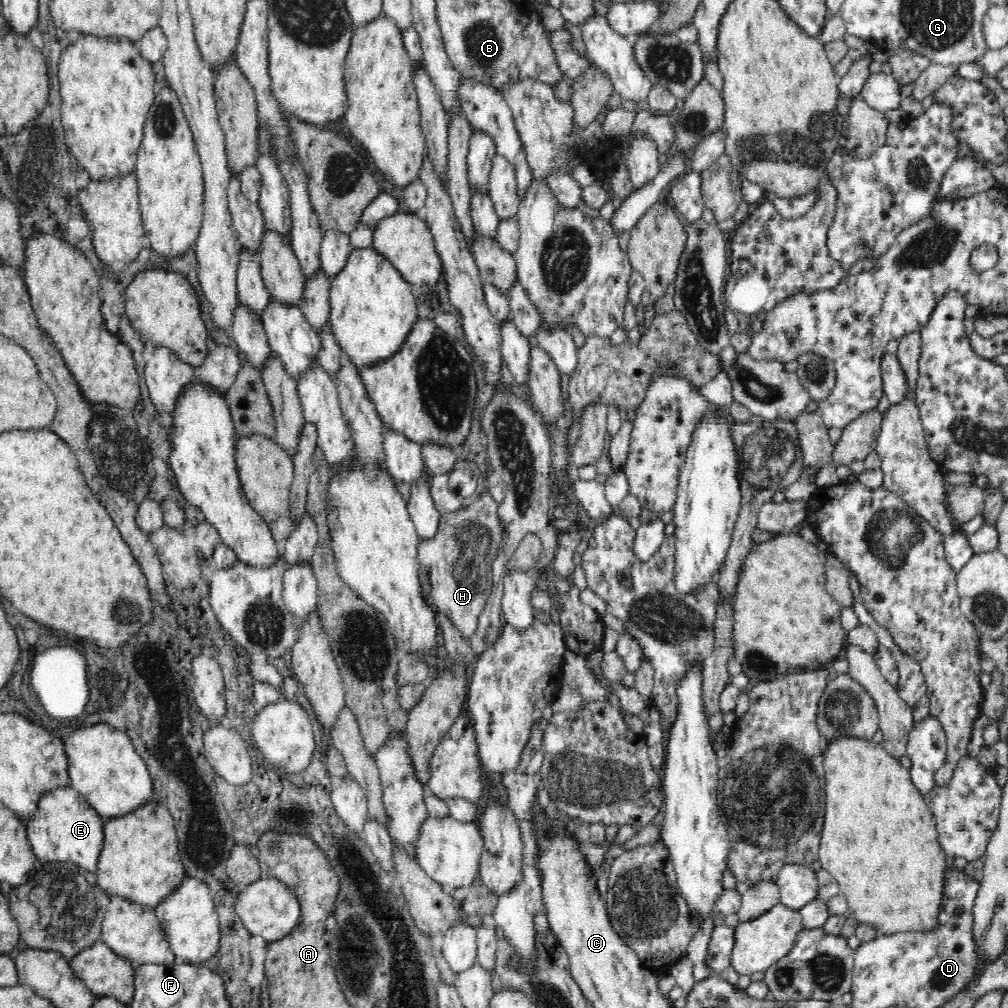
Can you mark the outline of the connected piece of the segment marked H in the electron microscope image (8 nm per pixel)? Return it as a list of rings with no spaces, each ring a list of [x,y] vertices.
[[[485,488],[481,494],[468,508],[462,508],[455,512],[441,515],[437,534],[432,539],[422,539],[418,536],[417,561],[420,572],[426,573],[431,586],[432,604],[437,611],[441,611],[447,619],[455,625],[465,639],[470,640],[478,626],[480,616],[486,600],[492,594],[492,563],[496,560],[501,550],[502,541],[506,538],[506,530],[498,514],[498,504],[490,497],[488,489]]]

